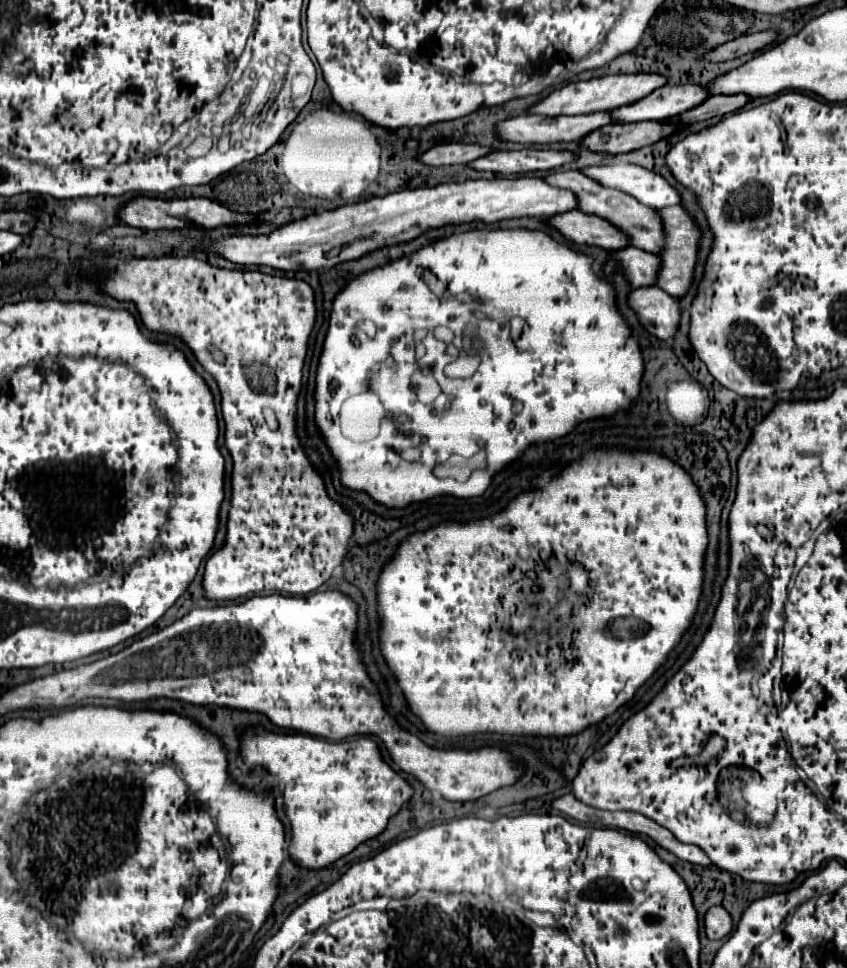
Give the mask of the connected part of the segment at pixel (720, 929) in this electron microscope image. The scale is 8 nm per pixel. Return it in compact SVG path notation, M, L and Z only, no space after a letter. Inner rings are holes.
M714 906L704 916L704 932L708 940L720 940L732 930L732 918L722 906Z

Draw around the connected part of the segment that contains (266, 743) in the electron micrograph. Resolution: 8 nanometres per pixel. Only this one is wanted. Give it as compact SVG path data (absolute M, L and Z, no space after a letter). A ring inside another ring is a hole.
M256 728L242 738L242 758L246 766L266 766L274 774L274 782L282 784L292 822L290 856L302 868L324 868L342 854L352 852L360 842L378 836L388 818L412 796L412 788L380 760L380 750L370 738L336 744L322 738L282 736Z

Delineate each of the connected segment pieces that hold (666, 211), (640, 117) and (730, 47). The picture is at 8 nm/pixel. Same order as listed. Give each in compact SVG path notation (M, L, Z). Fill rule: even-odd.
M670 206L670 208L660 208L658 216L664 226L664 240L662 248L658 252L660 258L660 268L656 274L656 286L668 292L670 296L682 296L688 290L688 284L692 282L692 268L696 262L696 252L698 252L698 238L700 232L696 230L692 218L682 206Z
M694 84L662 86L630 106L620 106L618 110L610 110L610 116L612 116L612 122L616 124L664 120L698 106L706 98L708 98L706 90Z
M760 32L760 34L750 34L750 36L740 36L736 40L730 40L722 46L716 46L714 50L710 50L710 54L704 54L702 60L706 62L726 62L726 60L734 60L742 54L748 52L756 52L764 46L768 46L772 40L776 38L776 32Z

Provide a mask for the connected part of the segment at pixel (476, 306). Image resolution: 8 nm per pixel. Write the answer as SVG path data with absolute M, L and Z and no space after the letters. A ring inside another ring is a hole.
M474 230L438 240L414 252L410 258L364 272L336 296L316 376L316 422L334 456L342 464L342 484L352 490L368 492L380 504L400 508L414 500L426 500L438 494L452 494L458 498L480 496L488 488L492 476L518 458L530 442L554 440L568 434L576 422L628 408L628 402L640 392L640 378L642 354L638 342L614 306L614 290L610 282L592 272L592 260L588 256L574 252L566 244L558 244L544 232ZM432 286L444 286L444 290L438 294ZM476 312L482 312L486 318L478 320ZM512 316L528 318L518 338L510 336L508 322ZM360 320L372 320L376 324L376 338L368 338L356 328ZM468 324L472 324L486 342L486 356L482 358L482 364L472 380L450 380L442 370L444 366L440 366L438 384L442 394L432 404L422 404L414 392L412 410L404 416L384 416L380 434L370 442L354 442L342 434L342 402L348 396L366 392L366 378L370 378L370 370L374 370L374 366L382 366L382 362L390 358L396 338L404 336L408 346L414 348L414 330L434 330L436 326L444 325L453 328L453 344L461 349L460 337ZM408 448L418 448L420 456L404 456ZM480 450L486 452L486 472L472 472L466 482L434 476L434 466L446 462L450 454L474 456Z

